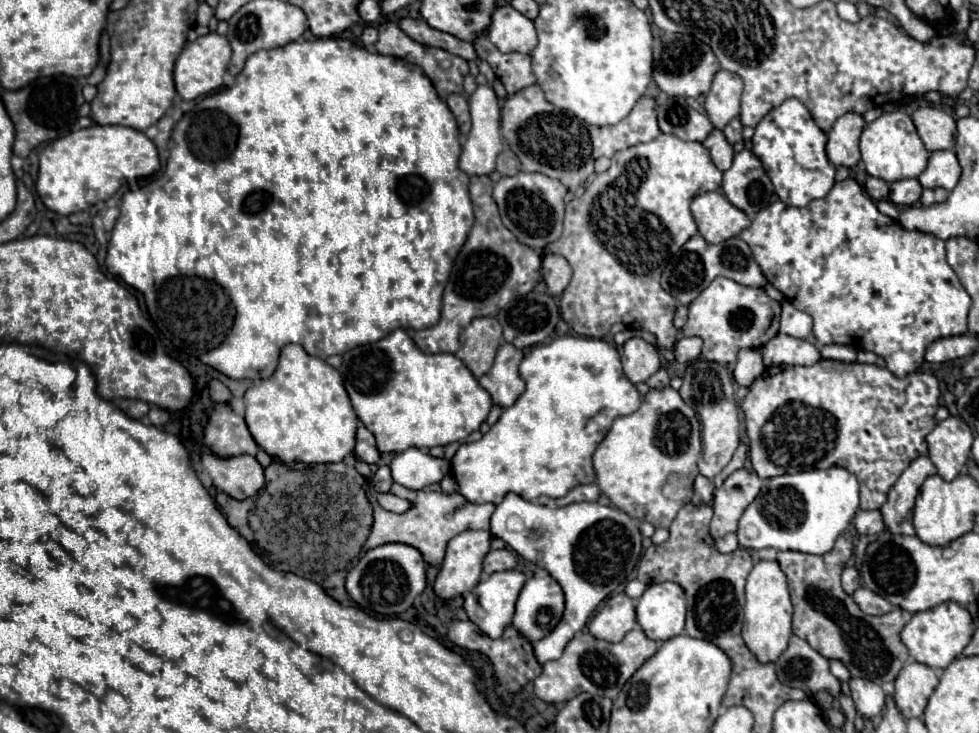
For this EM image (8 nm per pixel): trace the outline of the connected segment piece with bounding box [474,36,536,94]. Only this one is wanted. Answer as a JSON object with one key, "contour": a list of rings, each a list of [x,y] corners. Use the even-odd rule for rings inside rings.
{"contour":[[[486,36],[476,38],[474,48],[476,48],[478,58],[490,64],[496,78],[506,86],[508,94],[516,94],[518,90],[532,86],[536,82],[532,74],[530,54],[520,54],[520,52],[502,54],[500,50],[496,50],[496,46]]]}

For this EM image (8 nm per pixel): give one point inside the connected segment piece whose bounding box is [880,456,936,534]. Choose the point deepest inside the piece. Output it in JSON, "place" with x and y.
{"place":[897,512]}

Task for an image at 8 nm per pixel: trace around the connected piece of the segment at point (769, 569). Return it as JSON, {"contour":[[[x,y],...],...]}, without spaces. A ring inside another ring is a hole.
{"contour":[[[758,560],[746,580],[746,604],[742,636],[748,648],[760,662],[774,662],[786,648],[792,636],[792,604],[788,596],[787,578],[776,560]]]}

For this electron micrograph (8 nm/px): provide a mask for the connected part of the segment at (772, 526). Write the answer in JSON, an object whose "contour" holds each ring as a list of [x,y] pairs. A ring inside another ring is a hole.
{"contour":[[[840,466],[782,474],[780,478],[764,480],[760,494],[742,514],[736,534],[740,546],[748,550],[776,548],[806,554],[826,554],[832,550],[836,538],[850,526],[858,504],[856,476]]]}

